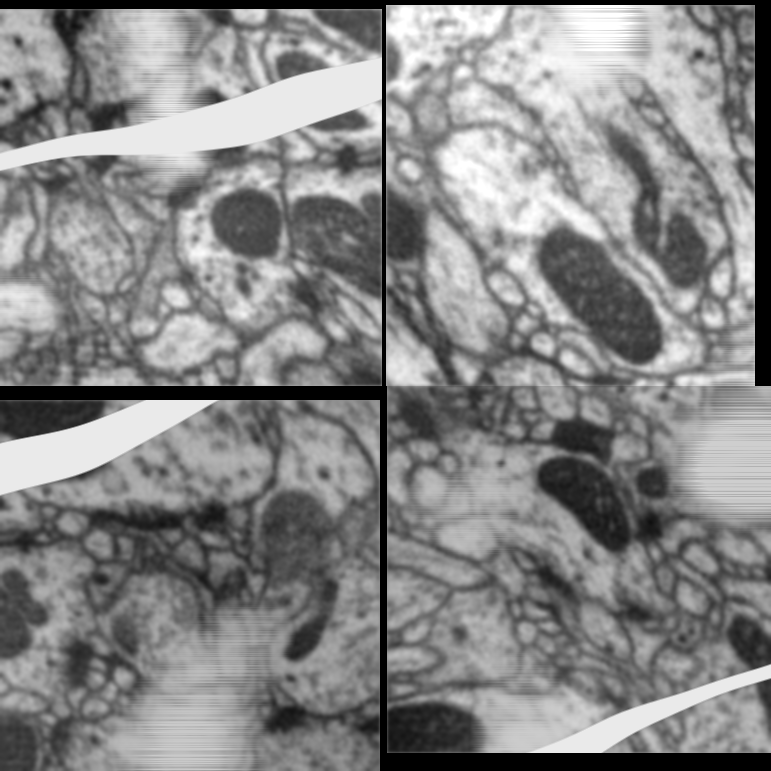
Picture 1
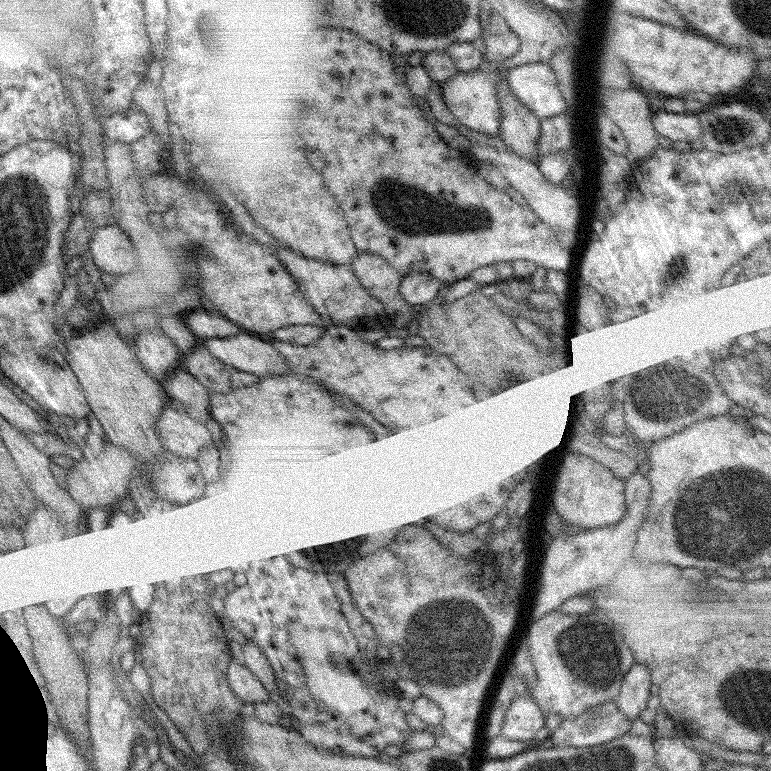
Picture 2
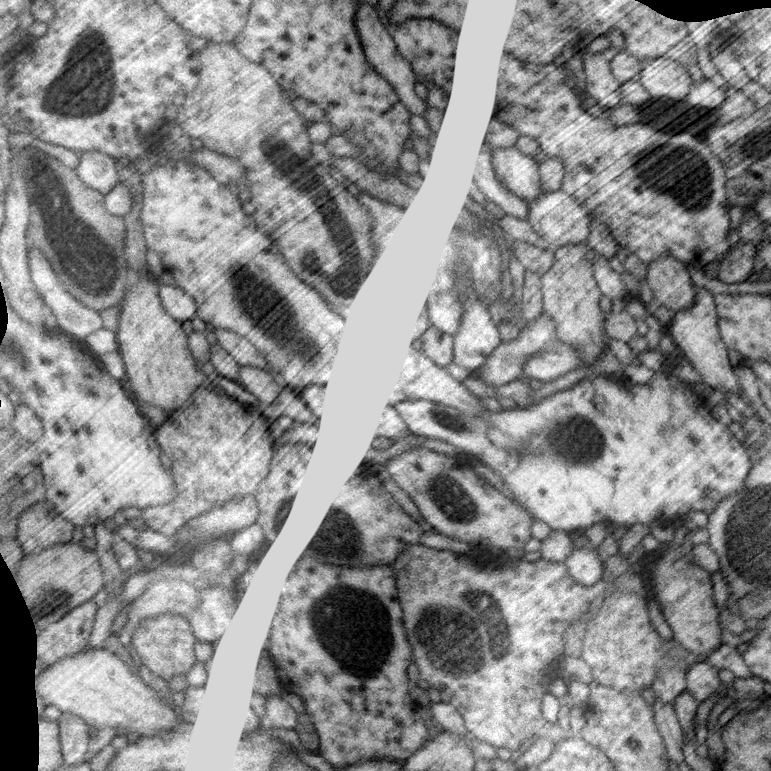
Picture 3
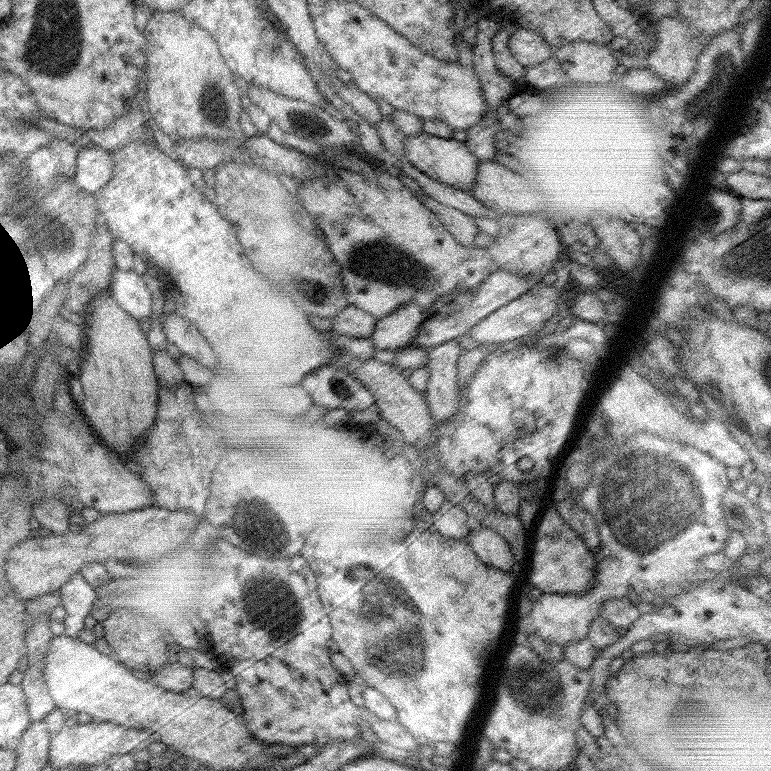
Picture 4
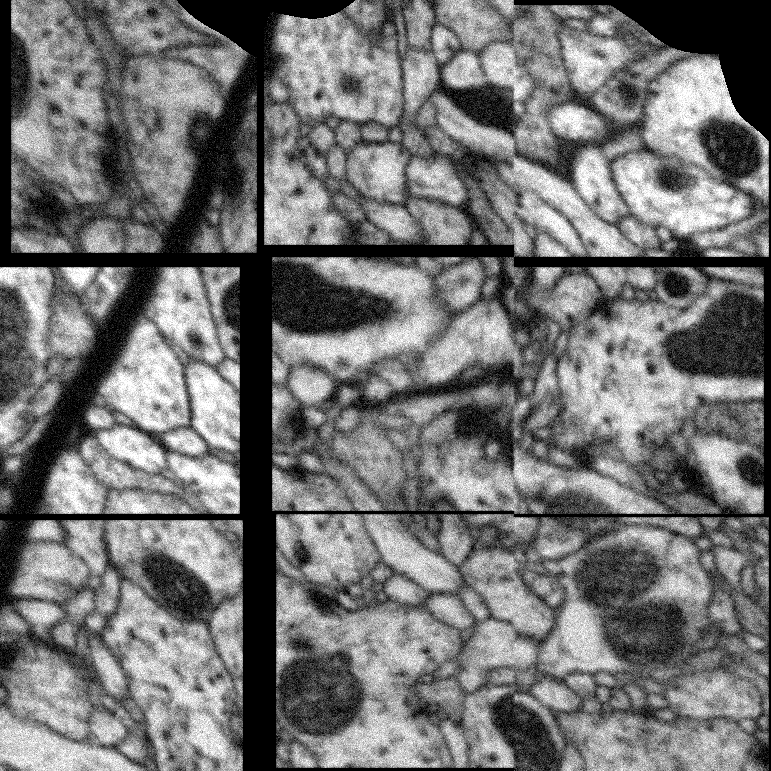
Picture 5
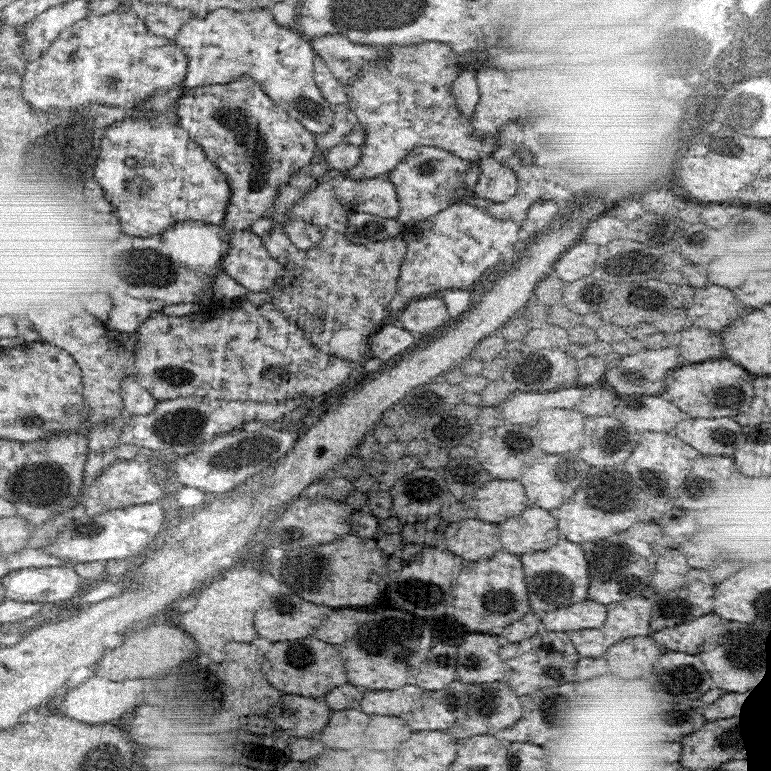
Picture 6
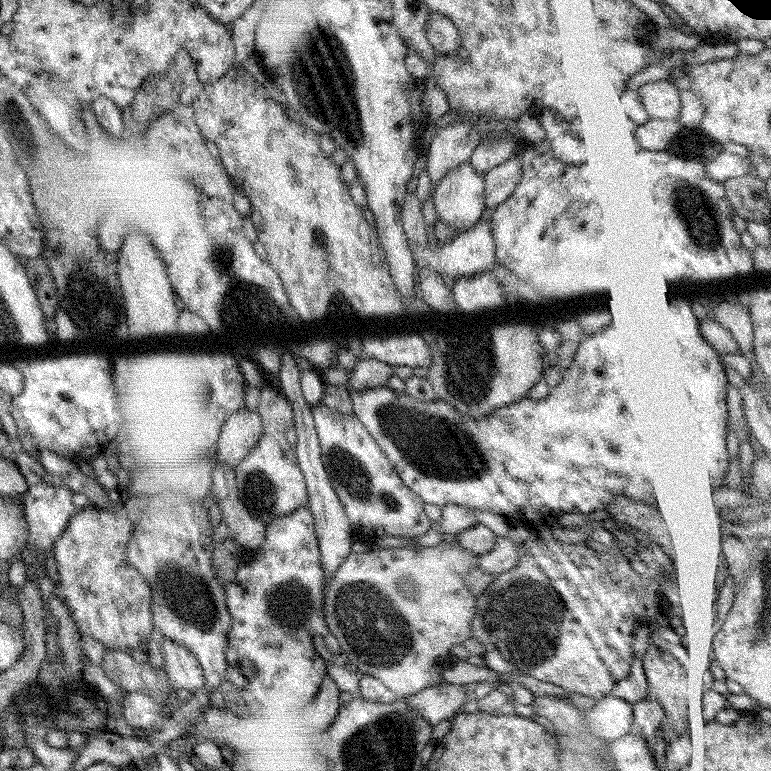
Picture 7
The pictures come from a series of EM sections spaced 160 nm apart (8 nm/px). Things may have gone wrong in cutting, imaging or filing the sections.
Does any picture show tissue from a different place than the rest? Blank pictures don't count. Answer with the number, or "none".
6

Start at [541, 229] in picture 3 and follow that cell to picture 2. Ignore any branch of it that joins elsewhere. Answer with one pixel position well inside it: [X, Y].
[535, 85]

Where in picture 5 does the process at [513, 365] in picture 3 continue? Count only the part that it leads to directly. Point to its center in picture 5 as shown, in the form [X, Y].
[460, 287]

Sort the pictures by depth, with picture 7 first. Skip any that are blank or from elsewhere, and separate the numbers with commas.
7, 1, 3, 4, 5, 2

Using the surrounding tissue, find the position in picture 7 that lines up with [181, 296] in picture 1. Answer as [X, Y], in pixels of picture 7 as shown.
[201, 683]

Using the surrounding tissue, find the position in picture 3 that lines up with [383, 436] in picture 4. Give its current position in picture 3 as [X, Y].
[492, 467]

